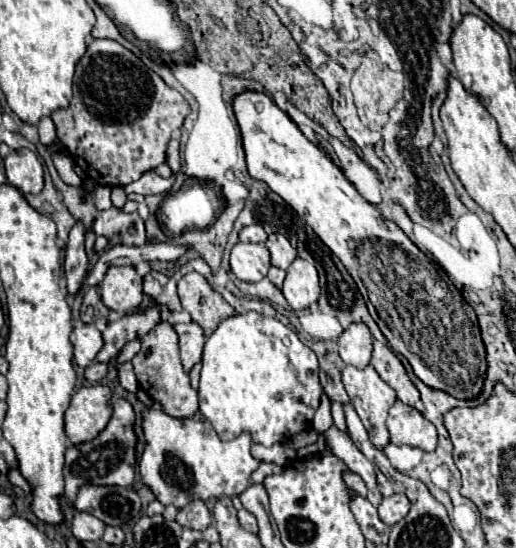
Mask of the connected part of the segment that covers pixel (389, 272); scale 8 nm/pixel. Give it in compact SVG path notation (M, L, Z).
M237 93L233 97L233 111L241 129L249 175L257 181L267 183L279 197L283 197L307 221L307 225L319 235L319 239L341 259L349 275L357 277L365 285L367 297L377 309L379 317L395 335L403 339L409 351L413 373L425 385L449 391L457 399L475 397L481 391L485 379L485 347L481 341L477 315L463 299L461 291L449 281L447 275L439 275L439 265L427 259L427 255L421 253L417 245L413 245L411 239L393 221L383 219L383 215L359 195L359 191L347 181L343 171L299 131L291 117L283 113L267 93Z

